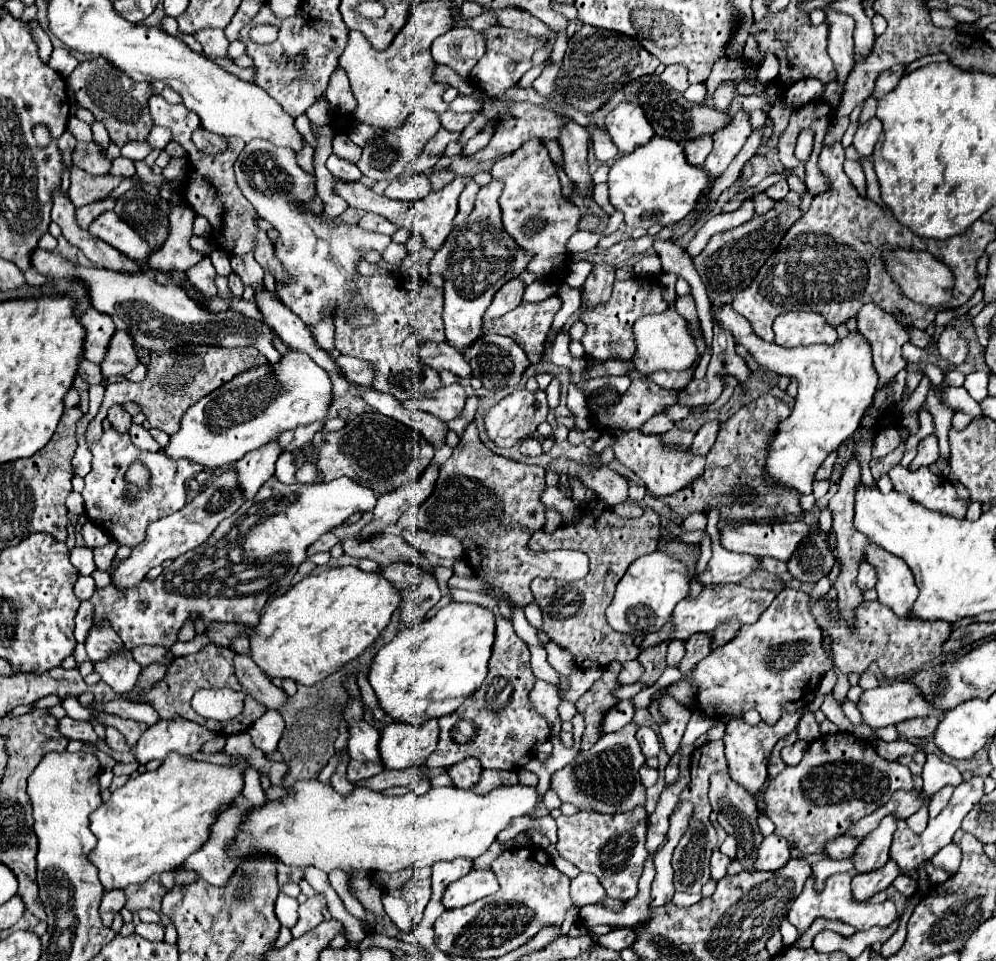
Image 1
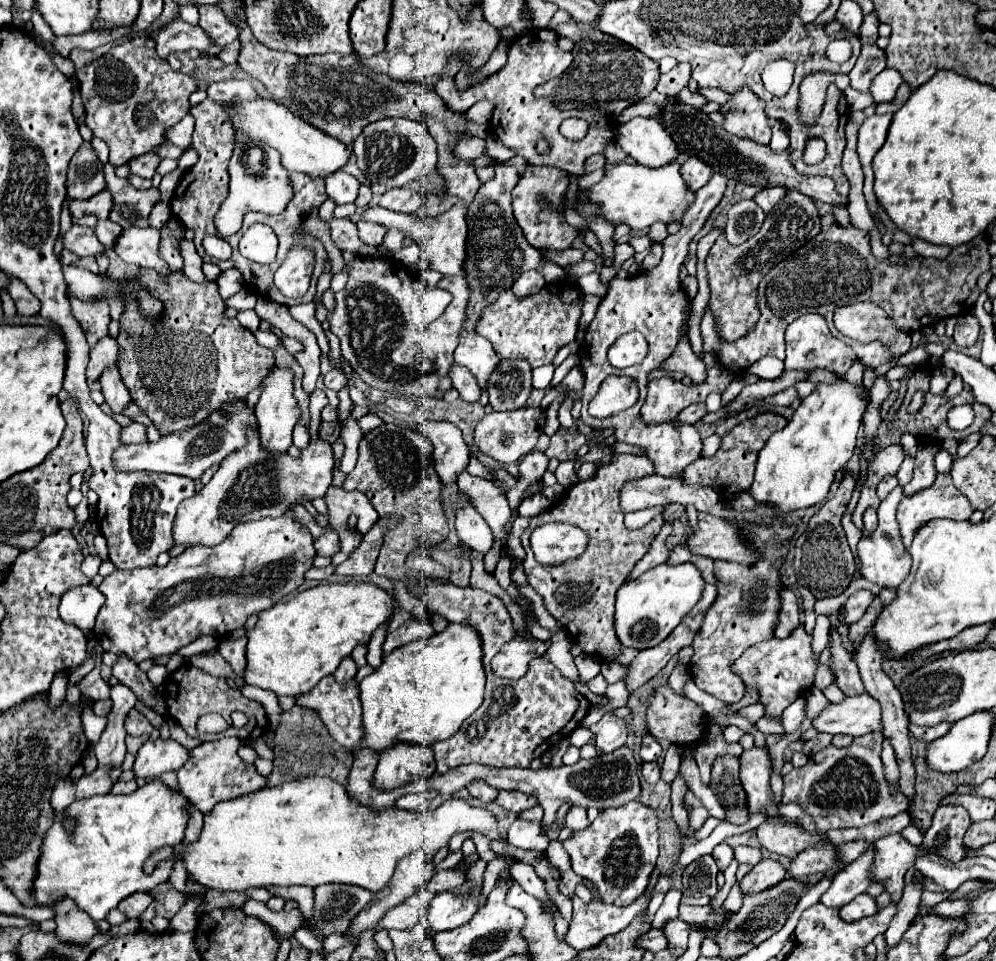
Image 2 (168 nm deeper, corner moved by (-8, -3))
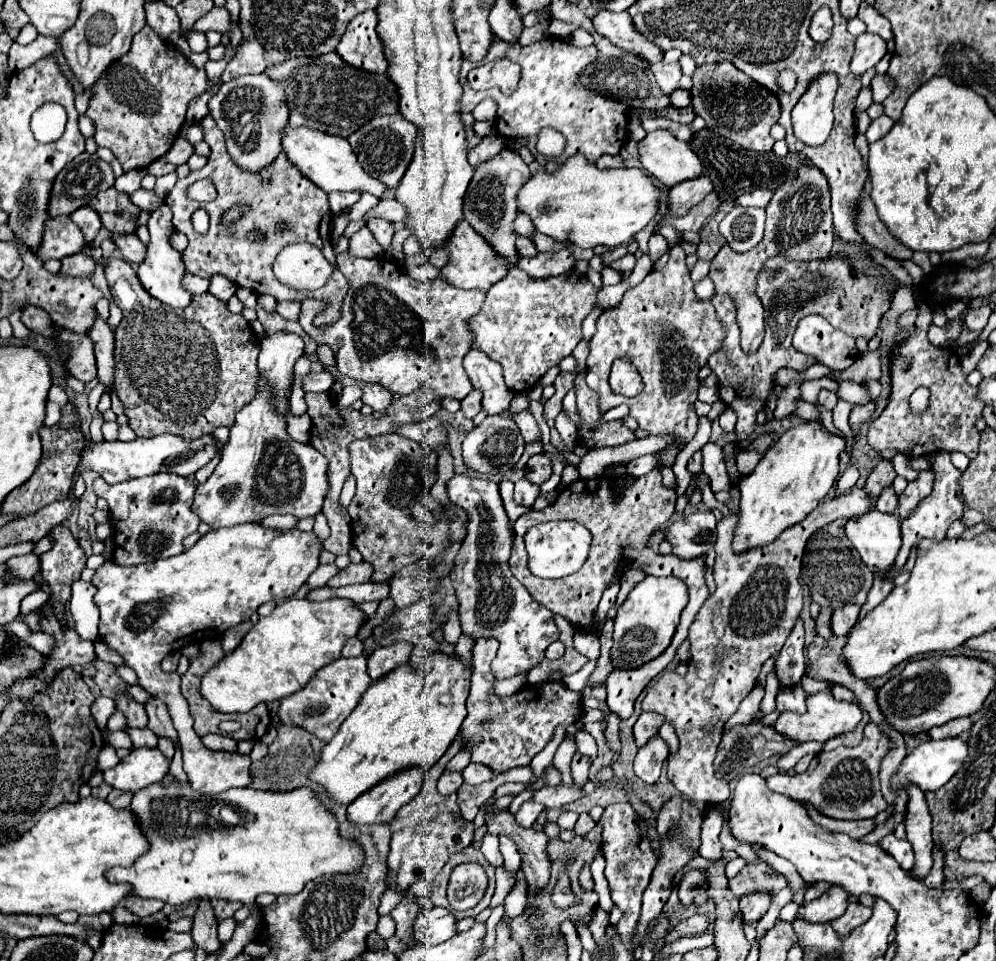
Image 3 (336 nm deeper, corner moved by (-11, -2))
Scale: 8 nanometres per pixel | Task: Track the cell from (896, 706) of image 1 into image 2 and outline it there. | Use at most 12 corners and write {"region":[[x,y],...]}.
{"region":[[865,692],[829,704],[813,728],[831,736],[881,730],[881,708]]}

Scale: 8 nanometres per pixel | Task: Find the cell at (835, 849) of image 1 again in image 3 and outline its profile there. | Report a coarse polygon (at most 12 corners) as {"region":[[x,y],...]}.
{"region":[[768,863],[746,865],[728,889],[740,897],[748,891],[776,893],[786,877]]}

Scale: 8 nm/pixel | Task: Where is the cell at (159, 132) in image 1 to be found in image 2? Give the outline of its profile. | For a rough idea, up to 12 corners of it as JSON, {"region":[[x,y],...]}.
{"region":[[187,114],[169,128],[167,140],[189,148],[193,134],[193,116]]}

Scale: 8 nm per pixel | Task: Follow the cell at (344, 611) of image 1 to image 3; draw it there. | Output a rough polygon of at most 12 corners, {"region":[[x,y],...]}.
{"region":[[288,599],[202,677],[222,713],[304,689],[368,615]]}

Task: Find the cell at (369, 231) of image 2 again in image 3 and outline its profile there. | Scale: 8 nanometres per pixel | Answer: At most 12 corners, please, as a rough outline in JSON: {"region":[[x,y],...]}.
{"region":[[364,225],[350,237],[350,255],[380,259],[384,249]]}

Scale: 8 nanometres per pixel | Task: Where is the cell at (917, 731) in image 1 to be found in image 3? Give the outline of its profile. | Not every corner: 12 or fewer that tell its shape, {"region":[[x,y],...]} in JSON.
{"region":[[954,719],[928,731],[930,739],[948,739],[966,733],[970,719]]}

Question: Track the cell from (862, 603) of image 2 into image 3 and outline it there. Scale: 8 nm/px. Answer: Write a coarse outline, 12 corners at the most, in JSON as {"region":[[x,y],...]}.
{"region":[[844,605],[832,615],[834,635],[848,635],[860,605]]}

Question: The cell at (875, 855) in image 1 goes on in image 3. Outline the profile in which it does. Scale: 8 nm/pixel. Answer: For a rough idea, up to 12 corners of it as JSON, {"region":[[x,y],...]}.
{"region":[[832,885],[800,907],[800,917],[832,921],[848,907],[850,893]]}

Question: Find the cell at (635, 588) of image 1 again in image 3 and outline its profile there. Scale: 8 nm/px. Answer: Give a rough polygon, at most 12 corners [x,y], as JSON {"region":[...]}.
{"region":[[646,575],[614,619],[612,665],[634,669],[672,641],[688,587]]}

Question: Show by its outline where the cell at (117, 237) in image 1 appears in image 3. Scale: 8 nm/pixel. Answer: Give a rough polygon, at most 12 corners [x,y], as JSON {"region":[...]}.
{"region":[[172,211],[150,217],[150,243],[136,273],[144,289],[186,307],[182,255],[172,249]]}

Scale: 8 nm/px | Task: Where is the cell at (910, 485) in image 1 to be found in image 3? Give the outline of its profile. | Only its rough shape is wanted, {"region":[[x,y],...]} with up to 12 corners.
{"region":[[934,459],[934,491],[902,521],[902,567],[920,537],[946,537],[964,515],[962,471]]}

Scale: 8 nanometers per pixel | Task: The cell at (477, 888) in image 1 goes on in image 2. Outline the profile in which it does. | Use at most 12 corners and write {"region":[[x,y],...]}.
{"region":[[439,892],[425,918],[431,932],[467,924],[481,892],[457,898]]}

